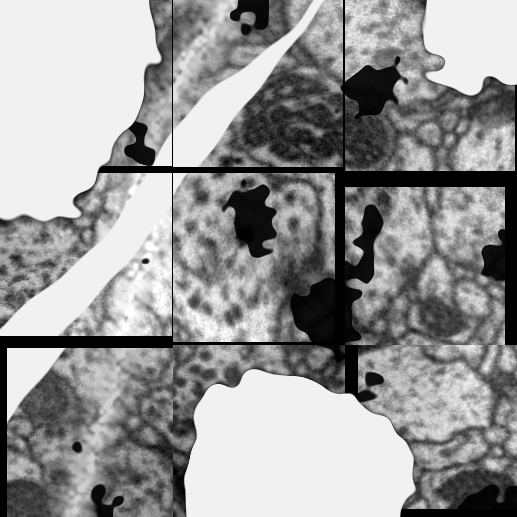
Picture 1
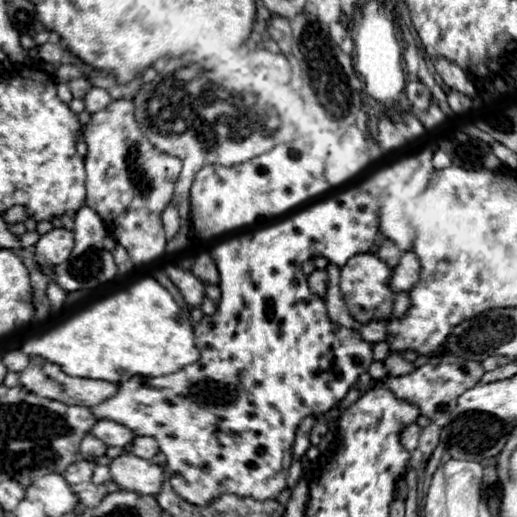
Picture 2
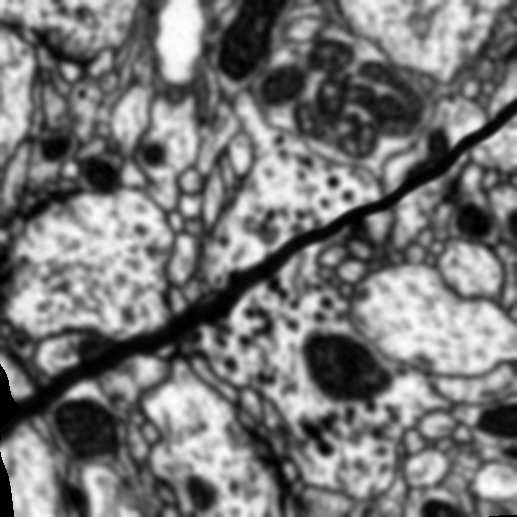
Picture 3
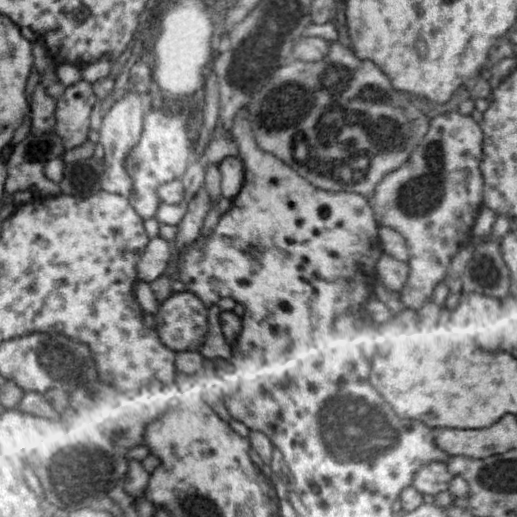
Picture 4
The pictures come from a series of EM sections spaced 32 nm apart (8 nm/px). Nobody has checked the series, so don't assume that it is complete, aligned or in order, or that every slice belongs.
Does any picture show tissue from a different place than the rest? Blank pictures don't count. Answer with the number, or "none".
none

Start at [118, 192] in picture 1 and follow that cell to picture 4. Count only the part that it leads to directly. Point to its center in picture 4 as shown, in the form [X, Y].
[173, 194]

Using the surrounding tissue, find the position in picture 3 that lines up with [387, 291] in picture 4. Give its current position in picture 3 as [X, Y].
[373, 235]

